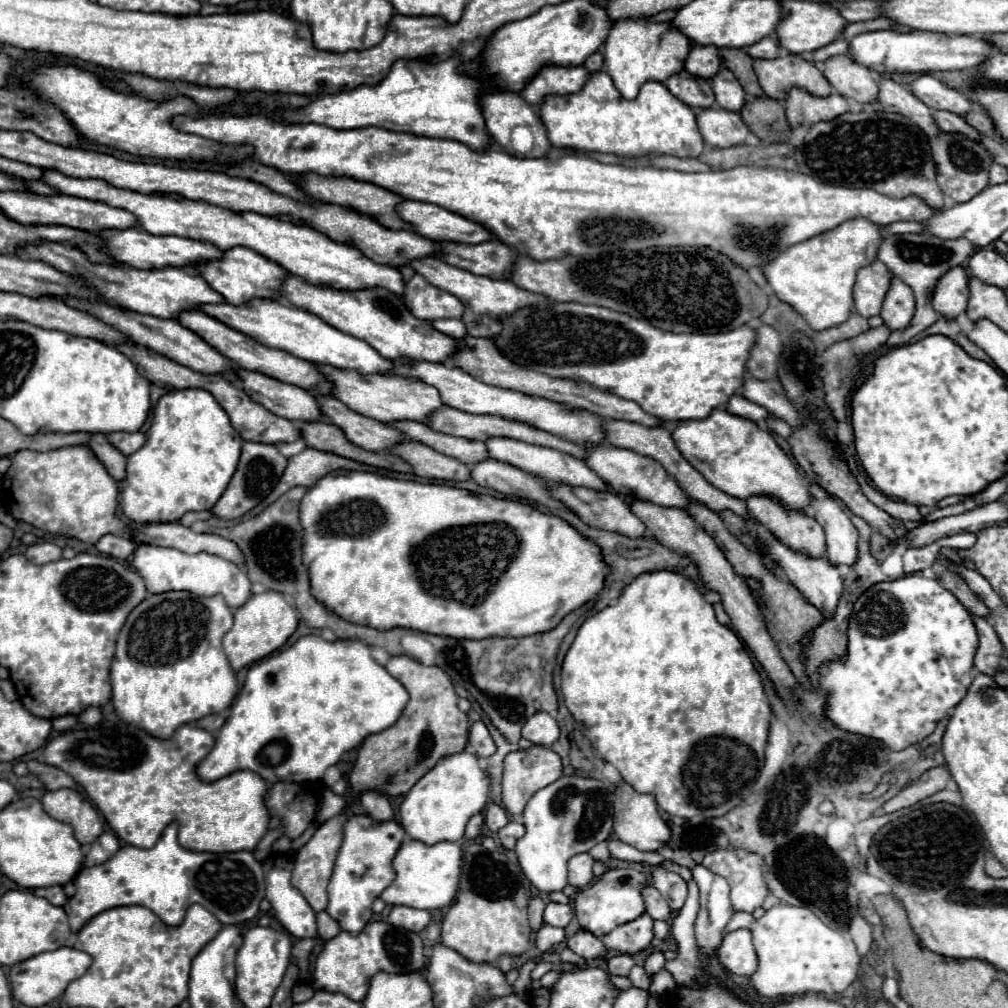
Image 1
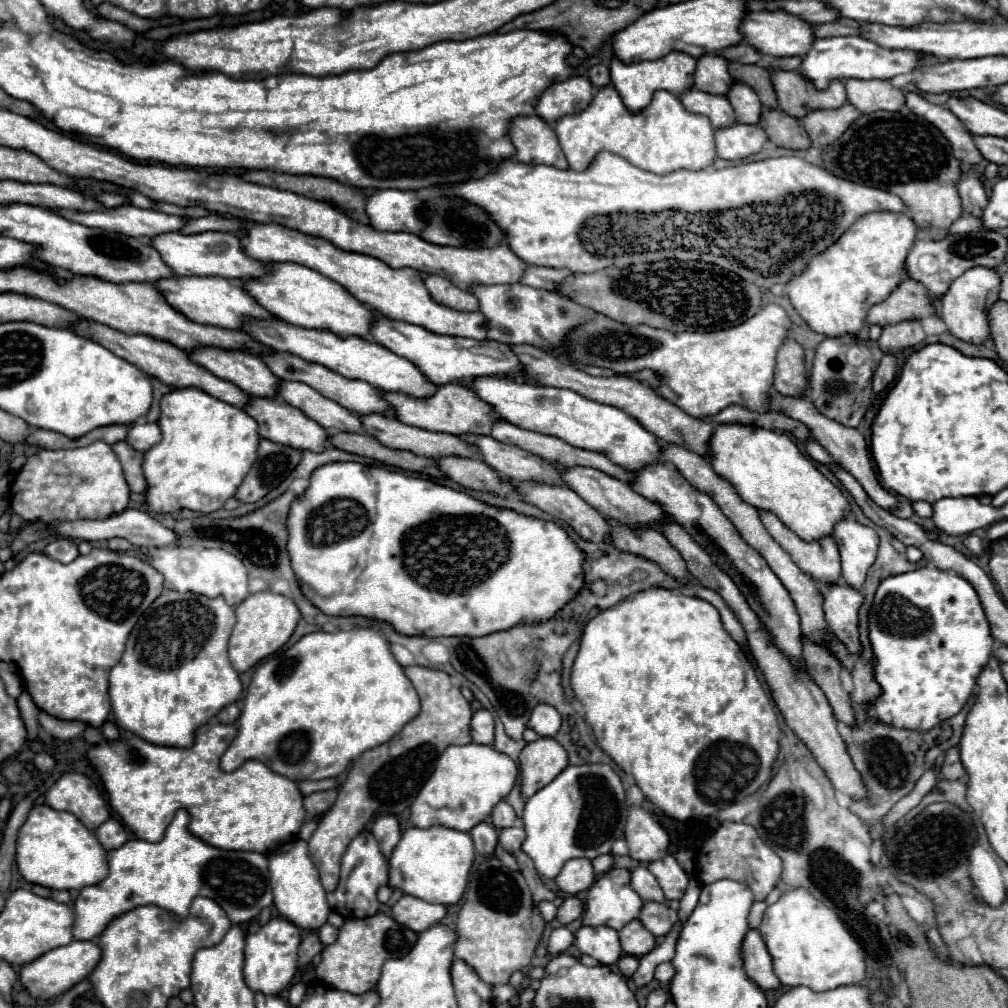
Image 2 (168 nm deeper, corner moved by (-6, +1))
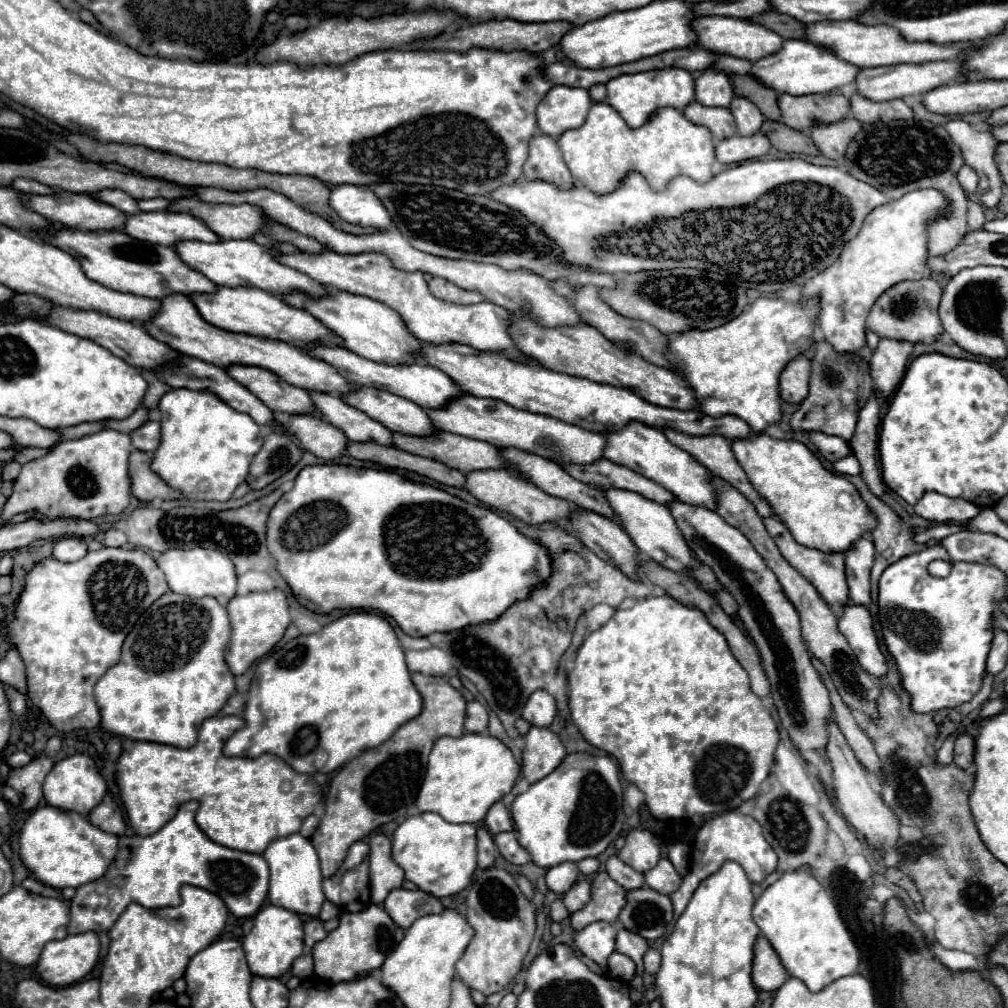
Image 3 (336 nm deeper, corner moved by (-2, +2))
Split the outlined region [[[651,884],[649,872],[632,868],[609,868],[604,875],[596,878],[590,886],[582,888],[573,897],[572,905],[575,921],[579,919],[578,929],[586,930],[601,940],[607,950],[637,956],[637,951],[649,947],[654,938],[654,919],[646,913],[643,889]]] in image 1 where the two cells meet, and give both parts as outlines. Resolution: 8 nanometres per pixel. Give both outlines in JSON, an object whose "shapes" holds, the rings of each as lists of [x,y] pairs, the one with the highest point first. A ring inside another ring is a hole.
{"shapes":[[[[619,866],[609,868],[604,875],[596,878],[590,886],[579,890],[573,897],[575,921],[579,919],[578,929],[589,931],[598,938],[607,935],[620,925],[637,920],[637,917],[646,912],[642,892],[649,884],[651,884],[651,876],[646,870],[636,871]]],[[[645,912],[637,917],[637,920],[620,925],[607,935],[598,938],[607,950],[612,949],[621,954],[637,956],[637,951],[643,951],[645,947],[649,947],[651,941],[655,943],[653,927],[654,919]]]]}

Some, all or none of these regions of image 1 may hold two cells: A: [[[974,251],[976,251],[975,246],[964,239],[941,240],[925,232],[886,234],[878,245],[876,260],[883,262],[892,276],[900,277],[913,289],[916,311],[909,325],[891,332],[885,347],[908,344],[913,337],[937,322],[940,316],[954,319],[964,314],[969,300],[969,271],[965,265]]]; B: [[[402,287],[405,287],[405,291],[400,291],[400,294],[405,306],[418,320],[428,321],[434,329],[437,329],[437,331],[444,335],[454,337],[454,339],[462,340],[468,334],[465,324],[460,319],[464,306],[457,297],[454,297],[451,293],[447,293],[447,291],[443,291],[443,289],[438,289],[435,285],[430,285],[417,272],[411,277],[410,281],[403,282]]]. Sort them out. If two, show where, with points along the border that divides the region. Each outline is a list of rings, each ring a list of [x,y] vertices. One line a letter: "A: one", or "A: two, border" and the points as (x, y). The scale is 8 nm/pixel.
A: two, border (964, 266), (951, 266), (934, 284), (930, 303), (932, 308), (940, 315)
B: two, border (459, 319), (440, 318), (429, 323)

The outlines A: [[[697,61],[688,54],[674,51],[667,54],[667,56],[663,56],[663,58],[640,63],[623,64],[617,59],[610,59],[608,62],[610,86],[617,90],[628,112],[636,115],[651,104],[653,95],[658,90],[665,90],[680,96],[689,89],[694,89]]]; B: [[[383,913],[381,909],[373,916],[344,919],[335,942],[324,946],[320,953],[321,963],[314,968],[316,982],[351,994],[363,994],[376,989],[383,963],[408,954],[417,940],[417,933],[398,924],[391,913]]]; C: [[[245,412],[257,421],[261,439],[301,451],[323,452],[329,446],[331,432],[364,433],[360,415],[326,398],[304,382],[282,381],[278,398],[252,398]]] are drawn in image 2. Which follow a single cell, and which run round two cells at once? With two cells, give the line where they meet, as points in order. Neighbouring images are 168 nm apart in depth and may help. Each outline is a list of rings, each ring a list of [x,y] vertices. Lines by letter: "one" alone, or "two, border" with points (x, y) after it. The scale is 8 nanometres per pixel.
A: one
B: one
C: two, border (278, 398), (298, 407), (330, 432)

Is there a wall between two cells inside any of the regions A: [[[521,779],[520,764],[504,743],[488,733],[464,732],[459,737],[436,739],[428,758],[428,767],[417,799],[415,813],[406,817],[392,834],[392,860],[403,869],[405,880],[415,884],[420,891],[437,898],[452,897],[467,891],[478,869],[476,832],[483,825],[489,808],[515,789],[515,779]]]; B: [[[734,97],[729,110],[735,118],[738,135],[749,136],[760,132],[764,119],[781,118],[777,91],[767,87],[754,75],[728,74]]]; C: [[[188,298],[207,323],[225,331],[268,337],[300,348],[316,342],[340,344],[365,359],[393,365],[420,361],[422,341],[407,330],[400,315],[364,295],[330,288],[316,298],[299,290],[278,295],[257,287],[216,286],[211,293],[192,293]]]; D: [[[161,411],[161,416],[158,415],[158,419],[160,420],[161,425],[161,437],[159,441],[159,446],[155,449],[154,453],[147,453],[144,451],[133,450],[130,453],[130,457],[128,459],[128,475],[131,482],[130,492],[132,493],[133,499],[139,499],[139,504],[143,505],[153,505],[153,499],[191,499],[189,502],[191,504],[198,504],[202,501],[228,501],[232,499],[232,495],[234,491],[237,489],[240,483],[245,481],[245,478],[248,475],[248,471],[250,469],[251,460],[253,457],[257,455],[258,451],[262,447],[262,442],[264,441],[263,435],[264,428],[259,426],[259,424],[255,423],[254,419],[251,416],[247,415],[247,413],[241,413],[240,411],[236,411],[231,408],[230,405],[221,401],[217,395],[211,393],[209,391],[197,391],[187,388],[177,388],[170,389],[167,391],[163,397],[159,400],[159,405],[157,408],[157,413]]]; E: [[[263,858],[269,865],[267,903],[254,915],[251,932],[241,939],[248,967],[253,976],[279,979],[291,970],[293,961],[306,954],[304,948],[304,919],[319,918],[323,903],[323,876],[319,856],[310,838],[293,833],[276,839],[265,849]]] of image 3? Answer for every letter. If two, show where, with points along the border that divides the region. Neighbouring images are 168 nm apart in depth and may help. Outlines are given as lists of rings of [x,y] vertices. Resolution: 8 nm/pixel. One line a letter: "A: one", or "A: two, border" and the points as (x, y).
A: two, border (415, 813), (431, 811), (440, 814), (449, 822), (471, 822), (478, 825)
B: two, border (734, 96), (741, 95), (748, 98), (765, 118)
C: two, border (278, 295), (290, 306), (302, 308), (309, 312), (336, 336), (340, 343)
D: two, border (152, 454), (149, 467), (168, 486), (172, 487), (181, 498)
E: two, border (267, 903), (276, 903), (279, 906), (293, 910), (303, 919)

